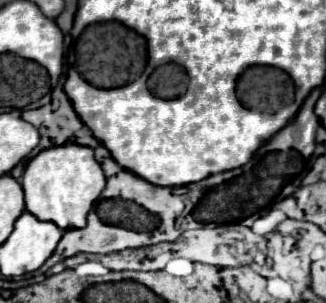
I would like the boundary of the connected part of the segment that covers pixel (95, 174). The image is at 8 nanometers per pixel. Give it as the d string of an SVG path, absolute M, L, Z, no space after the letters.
M65 143L43 149L33 157L21 177L25 191L25 209L41 221L53 221L61 229L81 229L87 223L87 213L105 189L105 175L95 161L95 153L89 147L77 143Z

